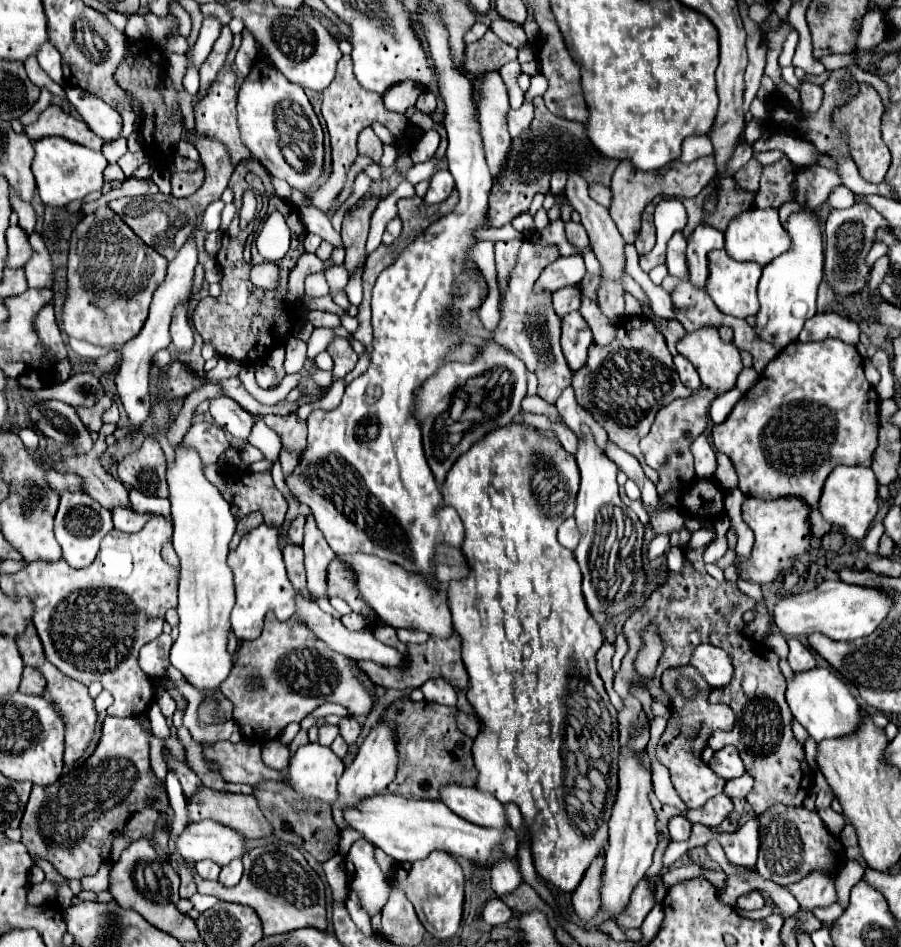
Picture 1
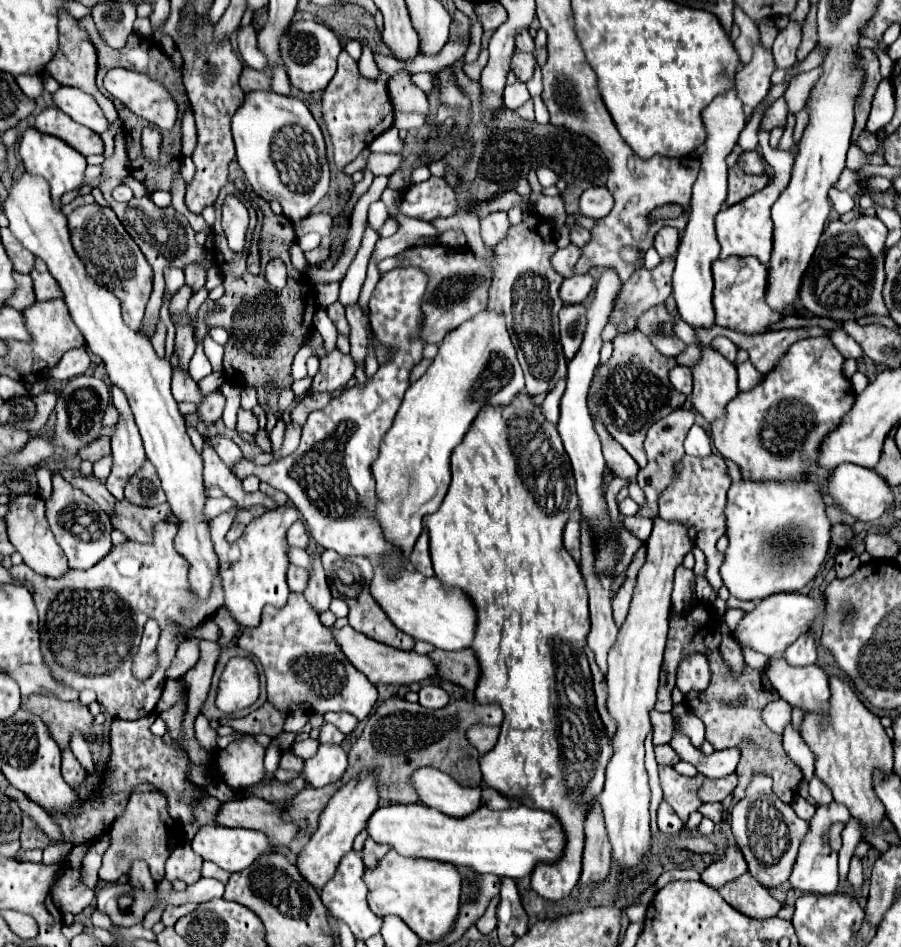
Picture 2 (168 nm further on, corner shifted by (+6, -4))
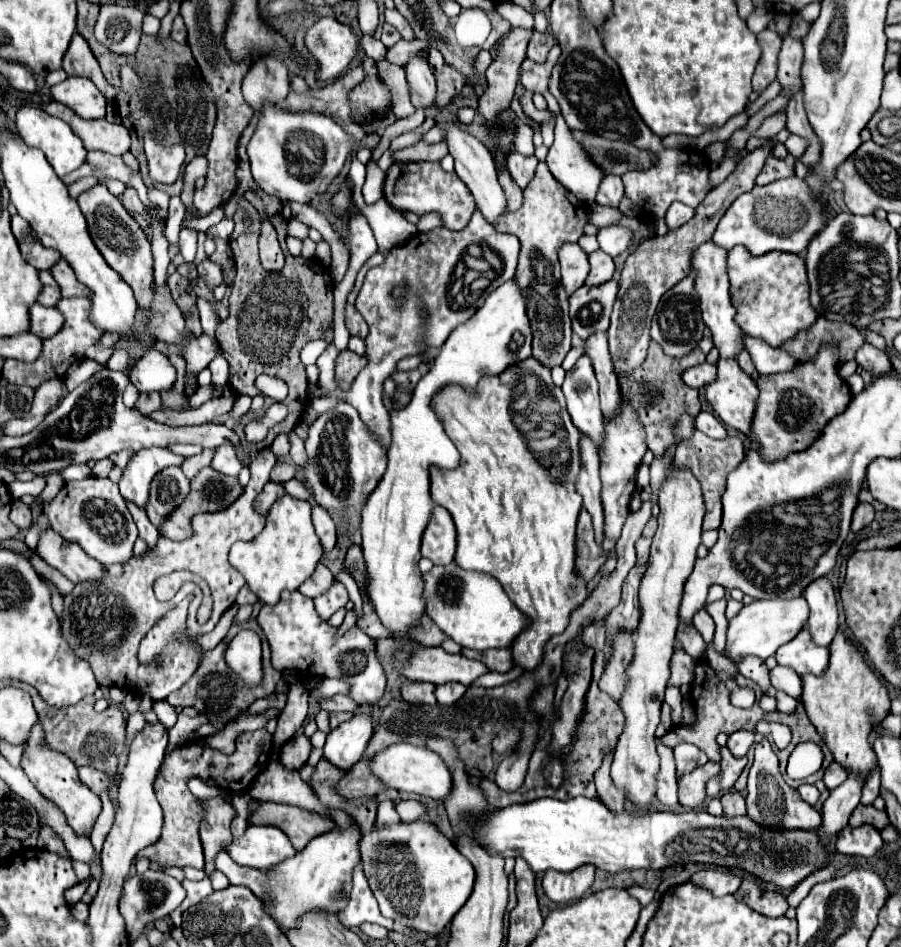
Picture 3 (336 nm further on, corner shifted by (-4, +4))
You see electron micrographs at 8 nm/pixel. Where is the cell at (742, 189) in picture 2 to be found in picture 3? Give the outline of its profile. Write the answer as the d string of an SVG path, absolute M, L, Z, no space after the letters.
M768 156L764 170L756 178L756 184L770 184L780 178L794 176L794 166L790 166L786 160L778 160L776 156Z

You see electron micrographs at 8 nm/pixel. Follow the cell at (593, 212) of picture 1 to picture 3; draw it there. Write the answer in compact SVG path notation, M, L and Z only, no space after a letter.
M580 356L574 368L566 372L562 392L576 428L582 434L590 436L592 442L600 448L604 416L600 412L600 402L598 402L598 382L588 356Z

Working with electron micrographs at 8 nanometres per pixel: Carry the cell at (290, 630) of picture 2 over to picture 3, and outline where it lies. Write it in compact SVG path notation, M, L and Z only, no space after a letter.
M298 590L282 592L280 602L274 606L262 606L258 614L258 624L262 626L270 648L272 648L272 666L284 670L294 666L300 676L308 676L314 670L314 676L322 678L342 678L350 684L348 696L356 704L376 704L386 688L384 670L376 658L376 646L370 636L366 636L358 626L350 628L342 638L334 638L336 628L324 622L314 610L314 600L302 596Z

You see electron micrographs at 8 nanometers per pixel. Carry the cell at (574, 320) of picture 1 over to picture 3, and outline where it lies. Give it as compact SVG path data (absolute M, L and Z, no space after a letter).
M608 280L600 286L582 286L570 296L572 330L578 338L586 340L586 336L598 330L608 330L616 294L618 282Z

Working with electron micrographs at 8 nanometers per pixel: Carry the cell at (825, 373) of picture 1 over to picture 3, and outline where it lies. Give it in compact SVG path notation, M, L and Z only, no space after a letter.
M824 346L816 360L800 362L792 372L770 374L758 378L760 398L752 420L750 442L760 444L760 454L766 460L784 458L788 452L800 452L812 446L822 428L846 410L852 400L848 384L838 376L838 350Z

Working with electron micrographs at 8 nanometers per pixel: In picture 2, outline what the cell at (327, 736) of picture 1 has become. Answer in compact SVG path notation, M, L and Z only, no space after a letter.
M308 738L308 740L304 740L304 742L296 742L294 746L292 746L292 752L296 754L296 756L300 756L300 758L310 758L310 756L314 756L316 754L316 750L318 750L318 746L320 746L320 742L318 740L314 740L314 738Z

